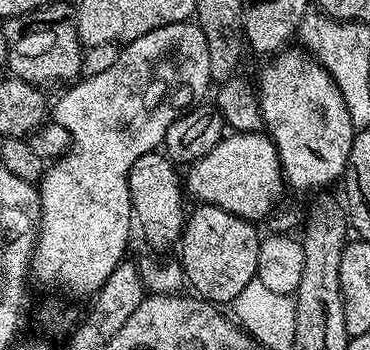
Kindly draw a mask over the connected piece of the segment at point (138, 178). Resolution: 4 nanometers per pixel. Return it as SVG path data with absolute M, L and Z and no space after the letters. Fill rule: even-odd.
M157 151L142 155L142 159L138 159L128 172L128 190L135 224L156 249L168 249L172 244L175 246L184 231L186 189L182 184L181 174L179 177L175 168L177 169L177 166L171 157Z

